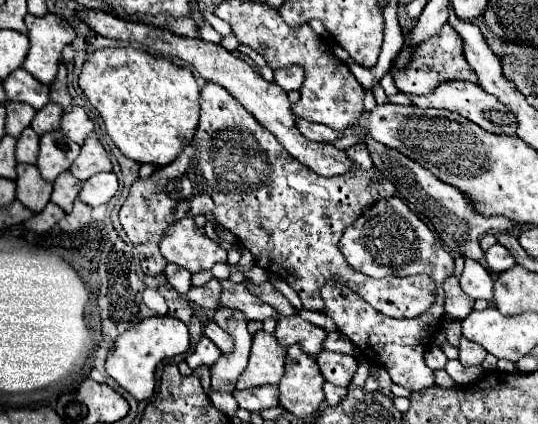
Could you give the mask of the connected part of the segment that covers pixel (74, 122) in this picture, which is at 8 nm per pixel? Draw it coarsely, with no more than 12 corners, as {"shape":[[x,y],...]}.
{"shape":[[78,105],[62,115],[62,133],[78,145],[94,123]]}

